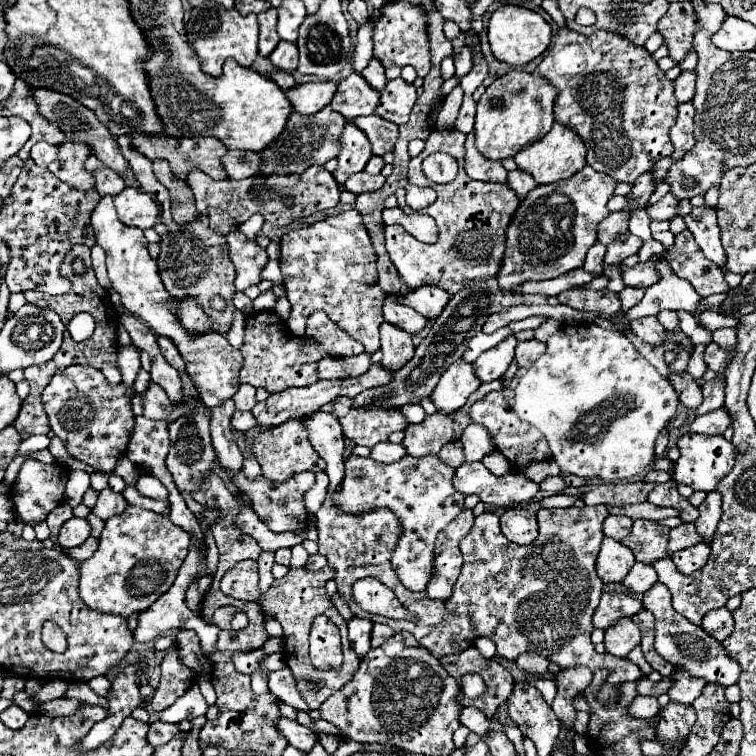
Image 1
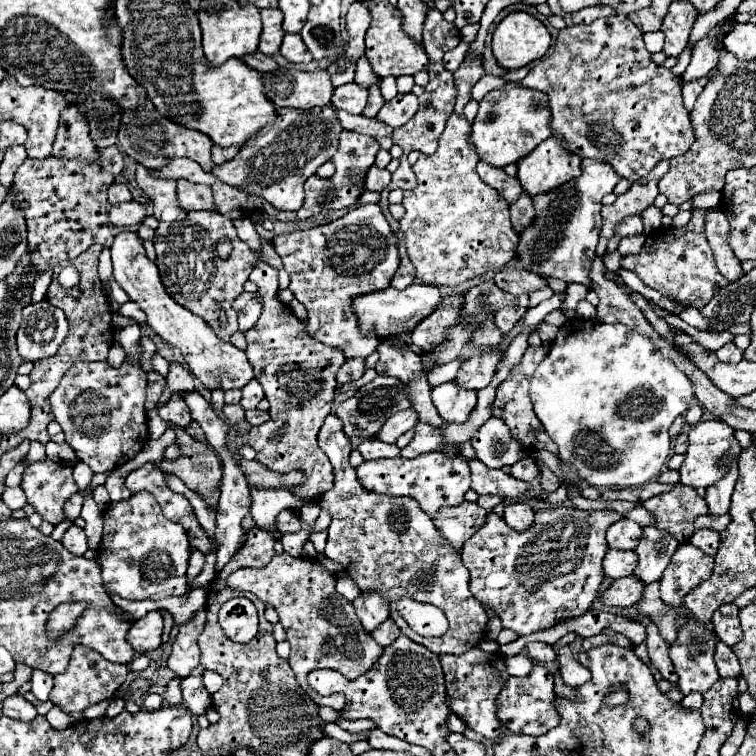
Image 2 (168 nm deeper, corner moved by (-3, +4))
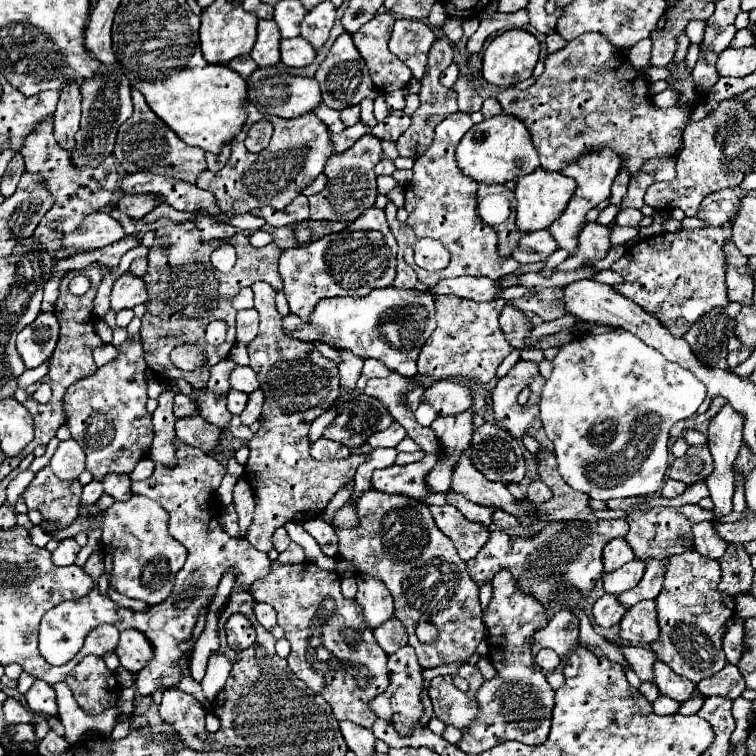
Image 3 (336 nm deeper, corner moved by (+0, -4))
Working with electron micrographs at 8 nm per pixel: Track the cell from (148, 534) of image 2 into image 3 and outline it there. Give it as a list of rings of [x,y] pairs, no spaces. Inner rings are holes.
[[[132,495],[124,503],[114,503],[102,517],[102,549],[112,555],[110,585],[130,597],[148,605],[162,603],[174,587],[176,575],[184,565],[186,551],[168,533],[168,513],[152,499]]]

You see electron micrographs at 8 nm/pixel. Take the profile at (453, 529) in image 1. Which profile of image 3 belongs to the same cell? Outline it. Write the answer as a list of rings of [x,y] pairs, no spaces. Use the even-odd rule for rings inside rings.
[[[430,505],[430,513],[436,521],[436,527],[450,537],[454,547],[458,549],[458,555],[462,561],[472,559],[480,547],[488,541],[488,527],[476,521],[466,519],[456,507],[444,505],[444,507],[434,507]]]

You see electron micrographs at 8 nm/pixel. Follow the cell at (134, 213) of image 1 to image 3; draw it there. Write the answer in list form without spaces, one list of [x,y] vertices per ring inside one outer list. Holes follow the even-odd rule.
[[[98,211],[98,213],[88,215],[78,231],[64,235],[64,239],[62,239],[64,251],[60,255],[56,255],[56,259],[64,259],[64,257],[70,257],[80,251],[106,247],[114,241],[120,241],[122,237],[124,237],[124,227],[120,227],[120,221],[112,219],[104,211]]]

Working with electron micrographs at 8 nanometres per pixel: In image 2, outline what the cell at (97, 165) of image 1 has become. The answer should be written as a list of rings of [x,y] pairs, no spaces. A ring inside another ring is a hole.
[[[113,183],[109,187],[109,203],[123,203],[123,201],[131,201],[131,193],[129,193],[127,185]]]

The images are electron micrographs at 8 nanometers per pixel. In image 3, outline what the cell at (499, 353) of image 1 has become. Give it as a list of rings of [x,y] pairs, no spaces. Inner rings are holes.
[[[442,379],[436,381],[422,399],[428,401],[438,415],[454,415],[472,407],[474,391],[464,379]]]

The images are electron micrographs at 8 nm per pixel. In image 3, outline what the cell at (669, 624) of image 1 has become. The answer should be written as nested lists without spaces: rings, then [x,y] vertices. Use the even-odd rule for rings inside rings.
[[[654,599],[630,607],[620,621],[620,637],[630,643],[652,643],[660,635]]]

